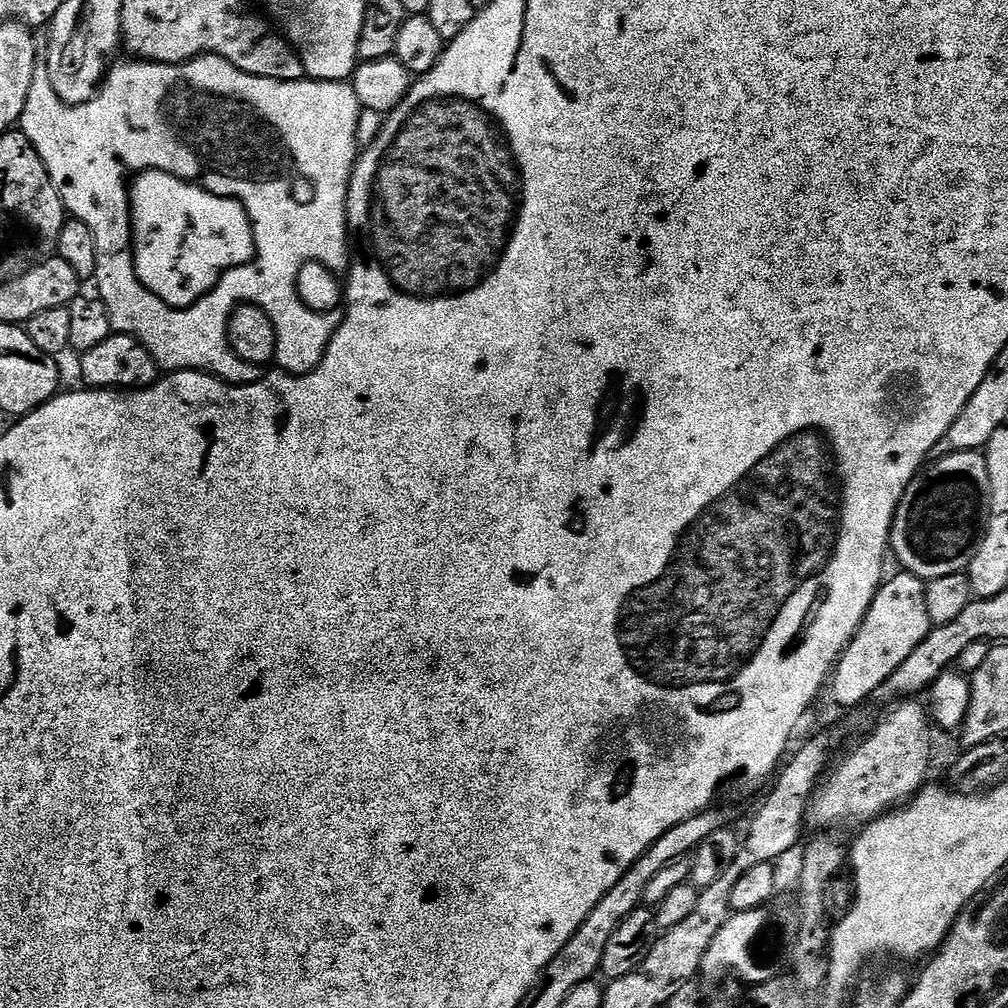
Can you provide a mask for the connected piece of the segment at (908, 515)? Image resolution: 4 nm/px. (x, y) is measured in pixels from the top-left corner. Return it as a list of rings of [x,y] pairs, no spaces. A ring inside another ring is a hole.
[[[983,451],[949,452],[939,458],[941,460],[933,459],[911,480],[892,519],[891,555],[896,555],[903,571],[925,582],[967,570],[980,548],[980,539],[984,536],[984,526],[988,522],[988,504],[992,500],[988,458]]]

